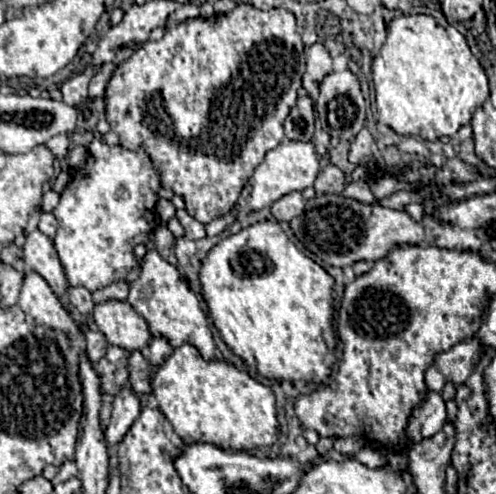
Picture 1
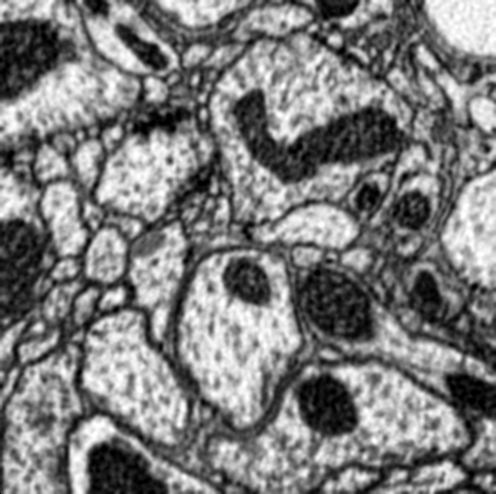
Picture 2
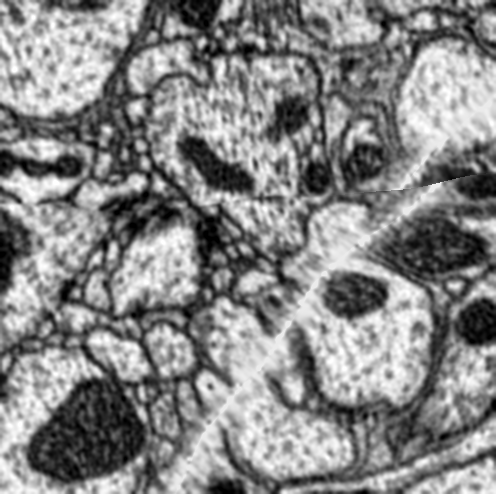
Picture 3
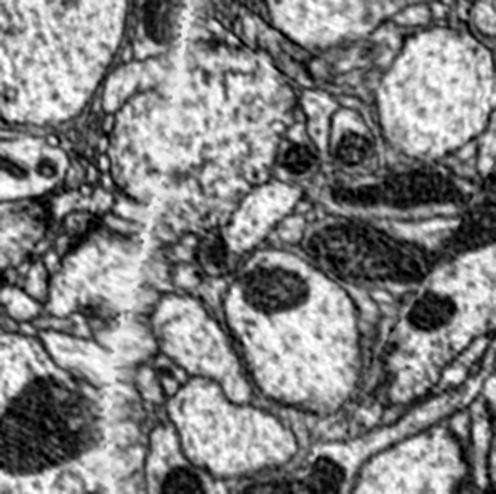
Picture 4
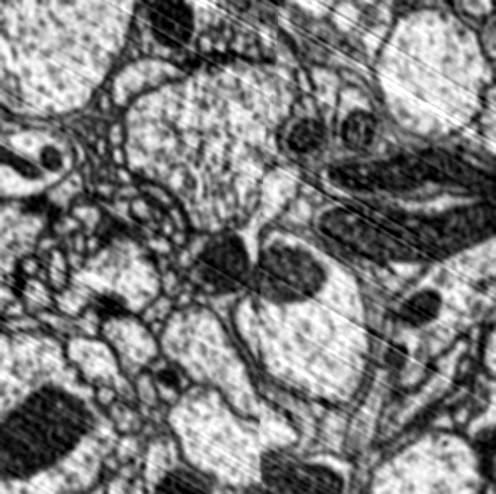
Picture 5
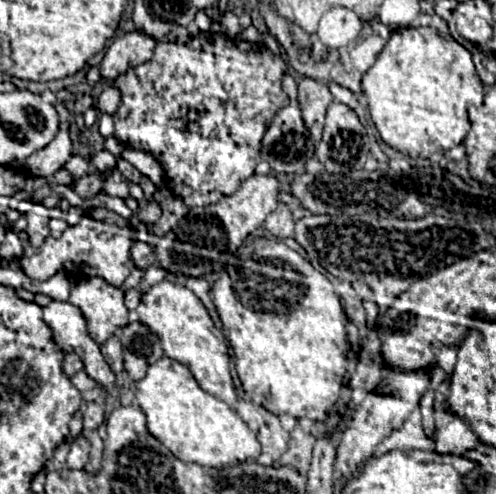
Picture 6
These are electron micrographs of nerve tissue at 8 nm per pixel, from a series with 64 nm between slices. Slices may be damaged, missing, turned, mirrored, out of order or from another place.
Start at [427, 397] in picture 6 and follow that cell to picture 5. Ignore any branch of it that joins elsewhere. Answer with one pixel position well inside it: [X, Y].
[461, 414]

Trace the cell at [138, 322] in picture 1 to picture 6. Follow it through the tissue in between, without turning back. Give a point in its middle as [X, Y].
[102, 306]

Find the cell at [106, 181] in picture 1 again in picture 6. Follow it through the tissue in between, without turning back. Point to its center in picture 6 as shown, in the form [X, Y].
[100, 246]

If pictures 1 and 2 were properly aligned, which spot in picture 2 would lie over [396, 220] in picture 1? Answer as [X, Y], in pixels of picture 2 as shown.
[390, 331]

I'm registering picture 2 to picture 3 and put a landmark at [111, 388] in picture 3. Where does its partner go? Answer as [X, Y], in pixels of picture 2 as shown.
[35, 246]

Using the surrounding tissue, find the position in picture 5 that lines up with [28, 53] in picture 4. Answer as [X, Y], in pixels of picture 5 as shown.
[28, 40]

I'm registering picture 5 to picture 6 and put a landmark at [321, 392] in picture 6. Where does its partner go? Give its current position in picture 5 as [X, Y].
[351, 380]

